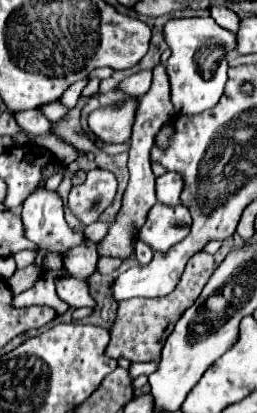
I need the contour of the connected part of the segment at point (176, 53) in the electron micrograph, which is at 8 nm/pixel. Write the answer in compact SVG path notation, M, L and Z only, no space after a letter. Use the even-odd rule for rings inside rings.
M183 18L183 20L169 20L165 24L165 40L171 48L171 58L167 60L165 68L171 80L171 102L175 106L175 114L197 114L213 108L221 94L223 86L227 82L227 60L221 58L215 62L213 70L203 70L201 56L197 58L197 50L203 50L207 46L217 46L225 52L235 50L235 36L233 32L221 28L215 24L213 18Z

